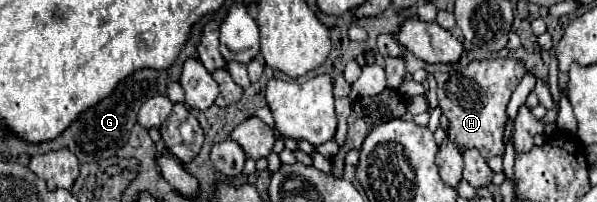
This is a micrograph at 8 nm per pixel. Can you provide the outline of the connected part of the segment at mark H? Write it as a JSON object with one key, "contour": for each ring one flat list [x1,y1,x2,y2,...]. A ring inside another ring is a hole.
{"contour":[[485,59,467,67,453,67,447,73,435,73,437,97,443,115,449,119,447,139,459,149,479,149,485,159,503,155,503,127,507,121,507,103,525,75,525,65,517,59]]}

